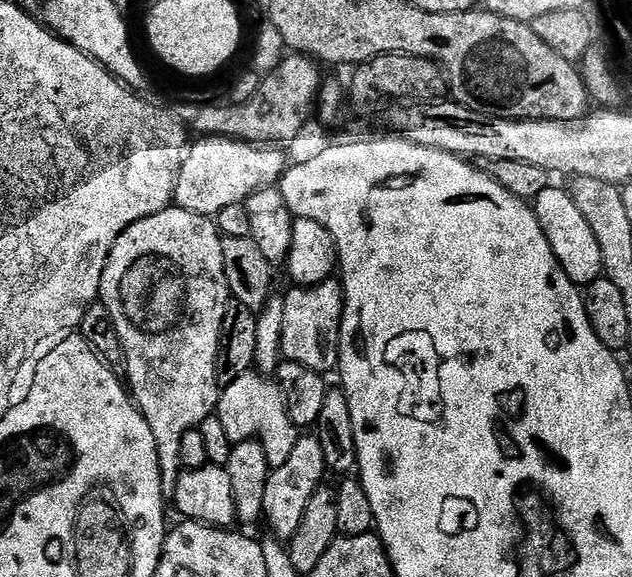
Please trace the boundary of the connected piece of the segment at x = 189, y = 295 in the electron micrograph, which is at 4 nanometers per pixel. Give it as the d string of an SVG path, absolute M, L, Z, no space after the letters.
M178 207L162 209L157 215L149 215L137 223L130 225L113 243L113 251L105 263L105 271L101 275L99 296L101 303L113 315L113 327L117 327L117 335L121 339L125 370L125 381L136 407L141 411L145 423L149 423L149 431L153 431L153 439L157 443L159 456L159 470L163 476L164 498L174 498L175 488L181 472L181 441L191 429L199 429L205 418L216 412L219 404L221 386L217 375L217 359L219 358L219 340L223 338L223 324L227 314L227 306L232 300L231 292L225 279L225 259L221 255L223 237L219 232L218 224L212 218L202 217L193 211L185 211Z

